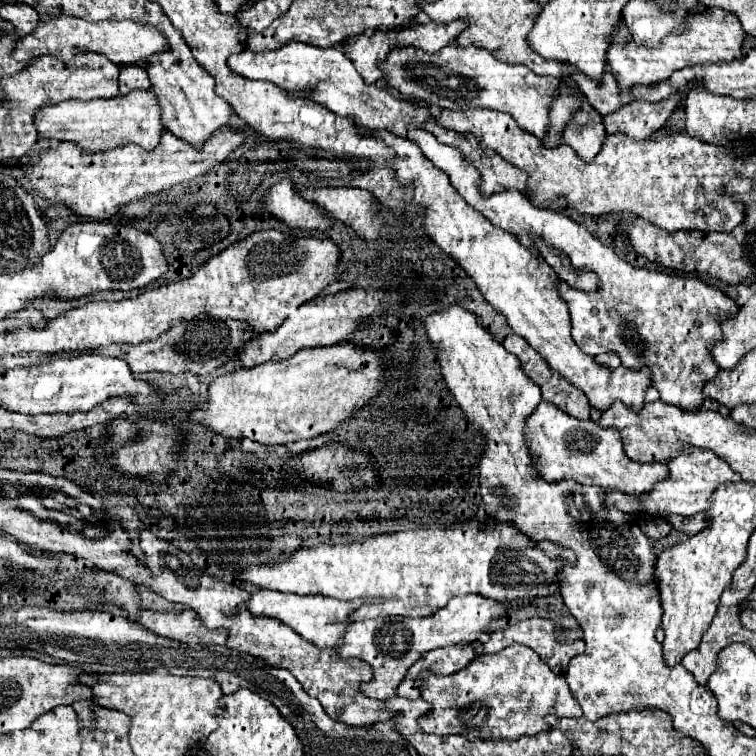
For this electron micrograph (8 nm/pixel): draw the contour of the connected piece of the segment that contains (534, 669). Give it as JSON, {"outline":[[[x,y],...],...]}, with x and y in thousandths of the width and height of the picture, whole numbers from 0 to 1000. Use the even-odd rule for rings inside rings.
{"outline":[[[680,852],[656,865],[638,865],[616,884],[585,894],[558,886],[550,899],[556,918],[571,931],[571,939],[553,950],[561,968],[569,971],[611,971],[619,979],[661,979],[685,974],[709,974],[722,966],[720,947],[770,947],[746,894],[733,892],[712,865],[690,852]]]}

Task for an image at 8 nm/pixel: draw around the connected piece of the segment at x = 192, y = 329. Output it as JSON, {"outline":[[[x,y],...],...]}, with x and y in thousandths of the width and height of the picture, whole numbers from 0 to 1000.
{"outline":[[[275,421],[275,423],[251,423],[238,431],[225,434],[209,444],[209,450],[188,452],[188,455],[143,455],[143,460],[119,460],[114,468],[135,468],[148,474],[161,474],[169,479],[177,495],[185,492],[254,492],[254,495],[278,495],[280,489],[302,481],[315,460],[333,447],[333,434],[325,426],[304,423],[304,421]]]}

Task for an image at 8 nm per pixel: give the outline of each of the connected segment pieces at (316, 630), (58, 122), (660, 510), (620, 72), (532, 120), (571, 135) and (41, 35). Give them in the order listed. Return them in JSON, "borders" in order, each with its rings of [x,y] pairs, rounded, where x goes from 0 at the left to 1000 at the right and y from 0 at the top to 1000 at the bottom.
{"borders":[[[[333,780],[331,794],[325,796],[325,804],[333,815],[357,815],[370,820],[373,825],[384,828],[389,836],[394,836],[402,847],[413,849],[418,857],[439,857],[444,854],[447,844],[460,828],[460,812],[468,810],[476,802],[476,794],[452,796],[444,791],[431,788],[397,788],[386,783],[368,783],[368,780]]],[[[204,116],[180,119],[146,132],[90,132],[79,138],[63,138],[50,146],[45,161],[58,183],[101,188],[111,201],[132,201],[167,188],[177,188],[190,198],[204,198],[212,188],[214,175],[220,172],[220,167],[214,164],[214,143],[209,138]]],[[[907,590],[899,603],[881,611],[884,616],[884,632],[876,638],[868,638],[860,651],[852,651],[849,656],[825,656],[825,651],[817,648],[799,648],[802,669],[820,672],[828,680],[844,680],[849,675],[852,683],[873,683],[881,685],[884,680],[899,680],[899,683],[918,683],[937,672],[937,659],[955,638],[974,638],[979,630],[944,598],[931,598],[926,593]]],[[[939,11],[929,19],[913,19],[905,26],[905,40],[899,45],[878,48],[873,61],[854,63],[849,58],[833,56],[810,56],[802,69],[802,87],[812,98],[817,116],[823,124],[833,122],[839,114],[860,114],[886,103],[889,95],[921,87],[921,85],[939,85],[939,82],[966,82],[981,77],[979,69],[984,56],[984,40],[976,24],[960,13]]],[[[593,58],[582,66],[582,74],[569,74],[548,61],[521,63],[516,74],[503,85],[503,93],[508,98],[505,108],[516,116],[524,116],[534,127],[595,146],[651,143],[672,148],[685,159],[690,169],[701,172],[712,183],[717,183],[722,175],[725,140],[733,132],[738,116],[735,103],[712,101],[696,87],[667,85],[648,69],[630,61],[608,63],[603,58]]],[[[772,132],[770,143],[749,164],[743,188],[754,190],[772,212],[783,212],[794,201],[799,183],[802,172],[796,164],[796,153],[786,148],[786,143],[780,143],[780,138]]],[[[53,21],[50,34],[42,45],[32,48],[19,66],[19,77],[37,82],[48,74],[74,74],[77,79],[93,79],[98,71],[108,66],[124,66],[138,74],[143,74],[156,87],[172,87],[172,85],[188,85],[201,71],[222,69],[222,53],[214,45],[214,40],[204,32],[183,32],[175,26],[161,29],[114,29],[101,21]]]]}

